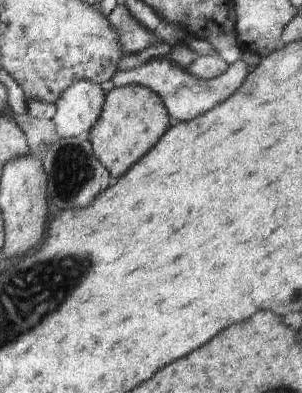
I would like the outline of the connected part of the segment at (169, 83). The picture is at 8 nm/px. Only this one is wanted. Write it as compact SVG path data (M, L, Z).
M164 56L151 59L130 71L117 71L106 85L101 86L104 91L129 85L144 86L158 94L158 97L164 102L170 117L174 117L178 121L188 121L188 119L194 119L194 117L198 117L202 113L210 111L214 105L220 105L222 101L226 101L242 85L242 81L248 77L250 71L251 69L246 65L246 62L239 59L230 64L228 69L217 78L201 80L195 78L192 74L189 75L185 68L172 65L170 57Z

